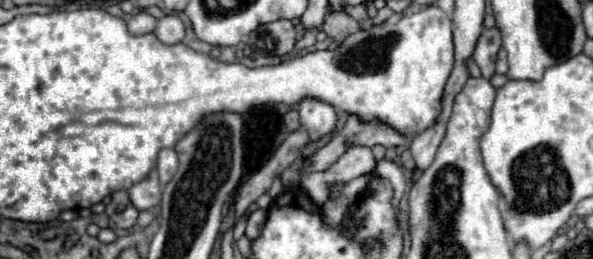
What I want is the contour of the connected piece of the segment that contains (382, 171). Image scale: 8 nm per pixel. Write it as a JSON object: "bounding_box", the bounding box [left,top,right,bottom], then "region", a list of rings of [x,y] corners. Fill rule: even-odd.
{"bounding_box":[375,159,405,205],"region":[[[381,159],[377,163],[377,169],[375,173],[379,177],[385,177],[391,181],[393,189],[395,189],[395,197],[393,197],[393,205],[399,205],[399,199],[403,197],[405,193],[405,175],[403,175],[403,167],[395,161],[389,161],[389,159]]]}

